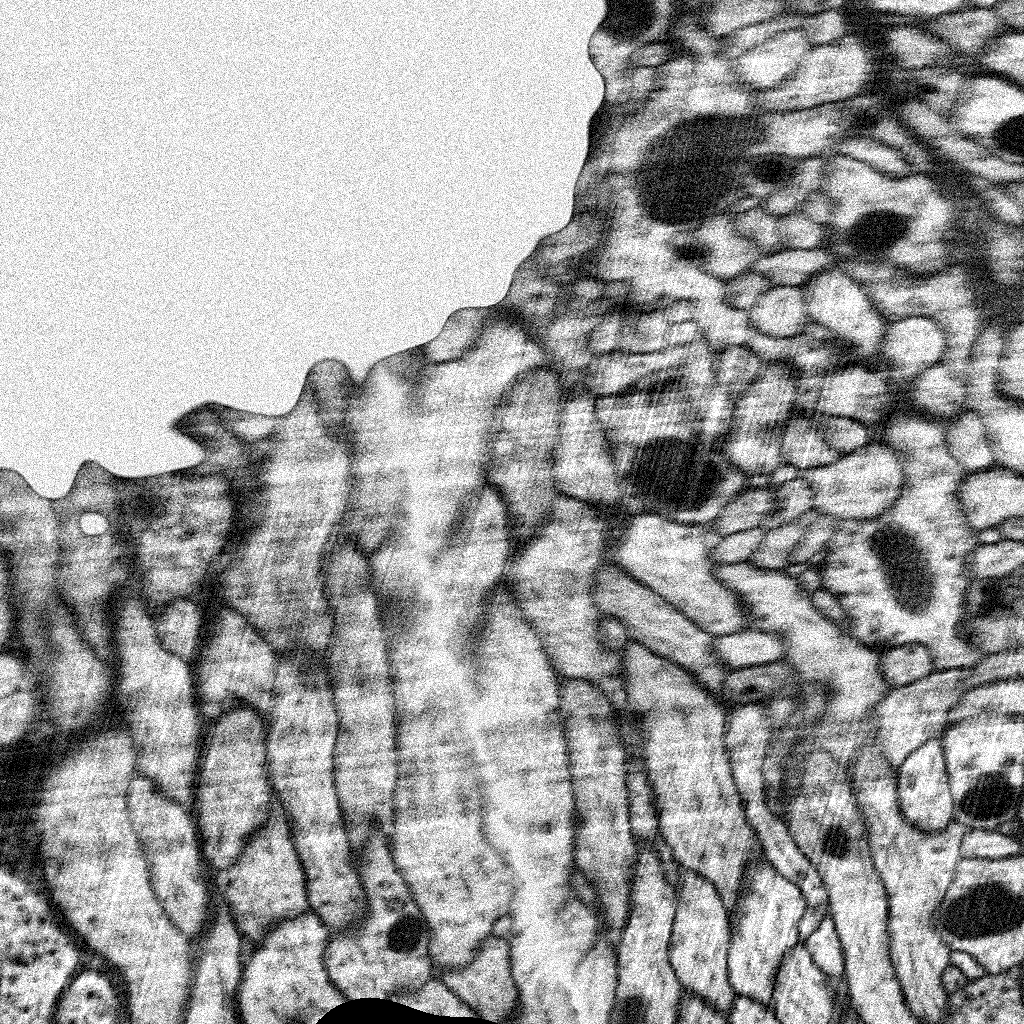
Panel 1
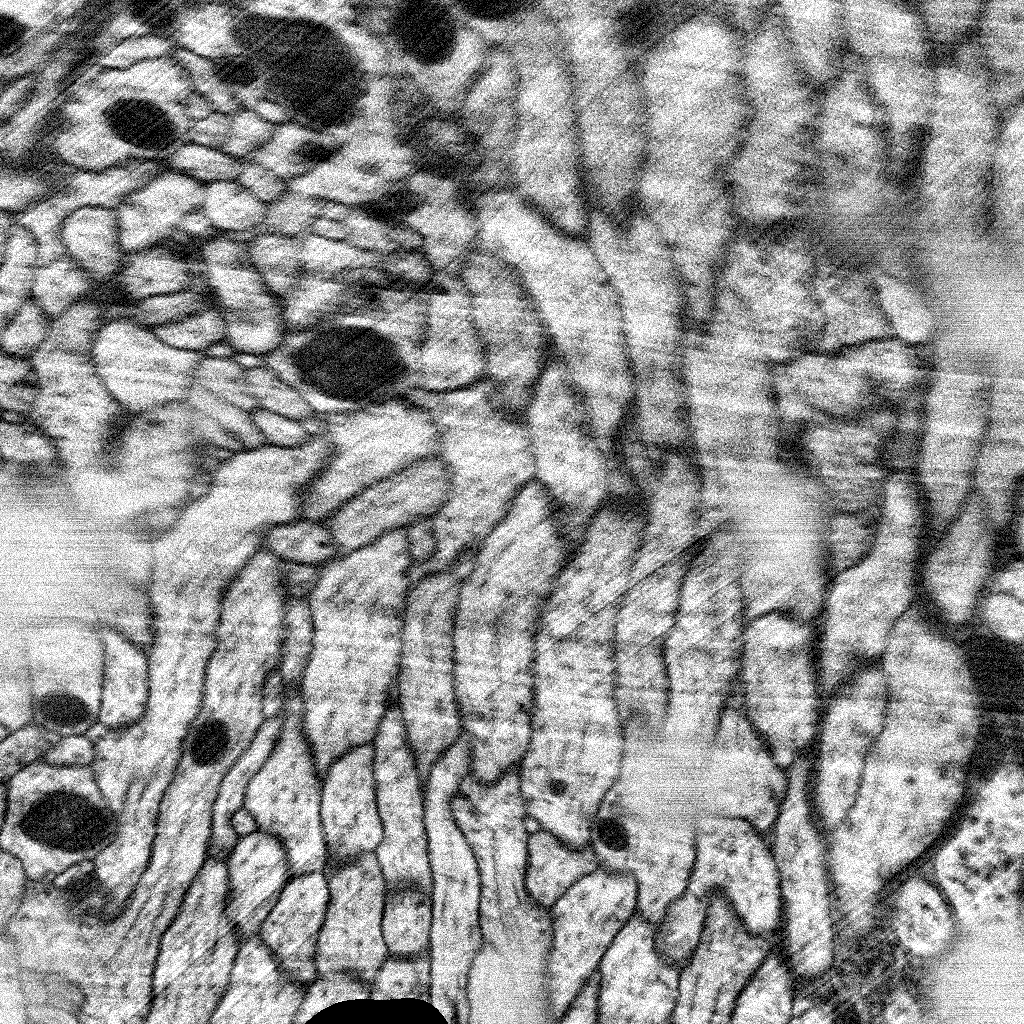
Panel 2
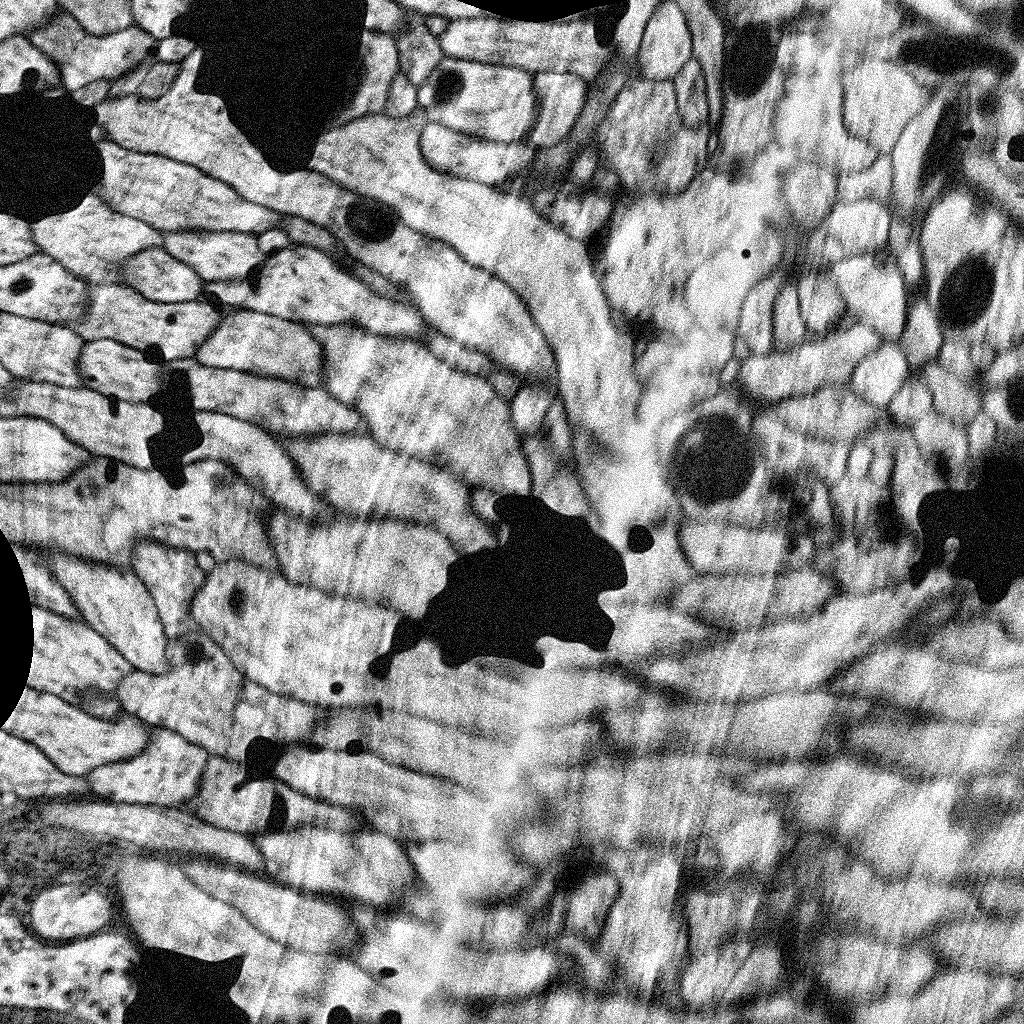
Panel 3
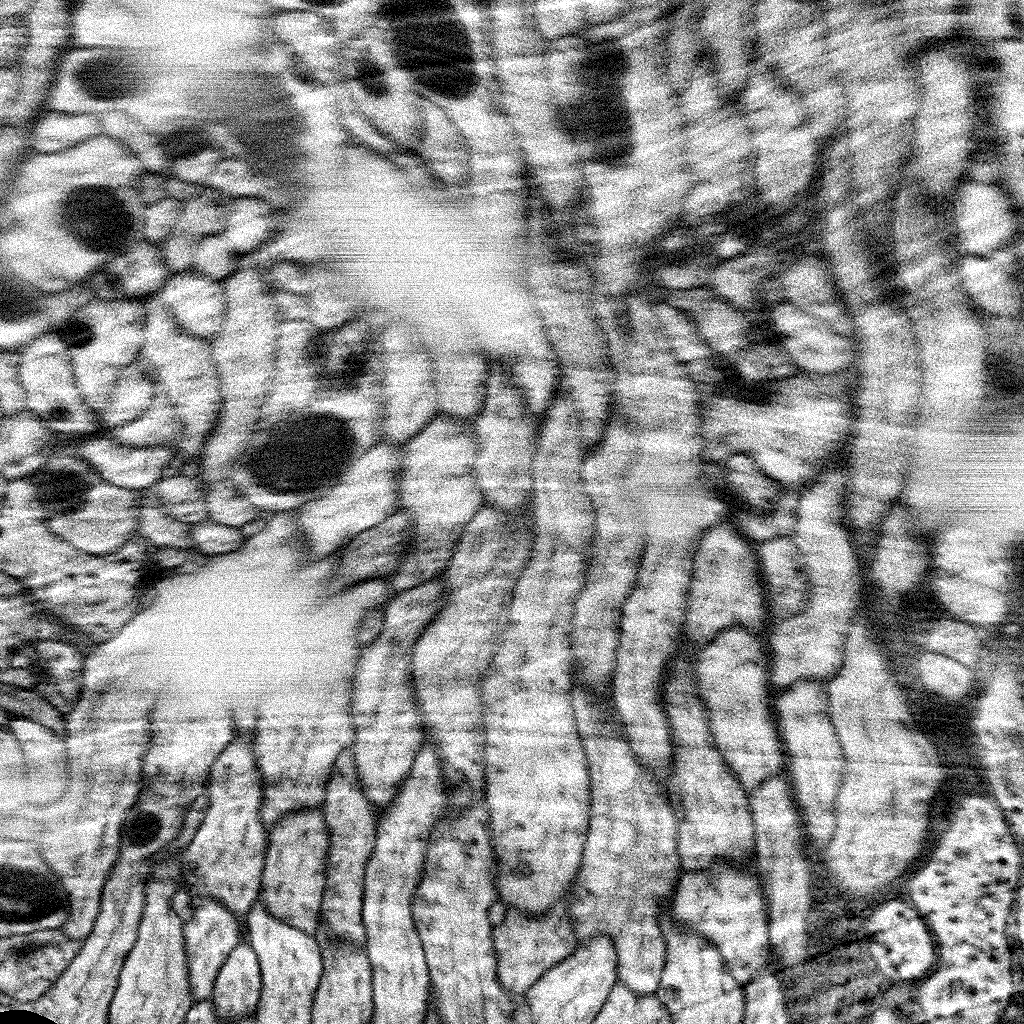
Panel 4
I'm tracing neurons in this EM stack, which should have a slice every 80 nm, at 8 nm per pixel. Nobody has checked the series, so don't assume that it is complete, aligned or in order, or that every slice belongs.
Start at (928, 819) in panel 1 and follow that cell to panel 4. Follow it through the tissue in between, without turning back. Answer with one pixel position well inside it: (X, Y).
(46, 751)

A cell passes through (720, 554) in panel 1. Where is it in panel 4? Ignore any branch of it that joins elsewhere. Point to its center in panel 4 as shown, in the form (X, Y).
(212, 538)

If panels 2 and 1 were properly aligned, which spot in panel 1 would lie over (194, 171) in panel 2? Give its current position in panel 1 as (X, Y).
(819, 278)

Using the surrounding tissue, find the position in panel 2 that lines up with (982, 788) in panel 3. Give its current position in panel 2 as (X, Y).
(639, 27)

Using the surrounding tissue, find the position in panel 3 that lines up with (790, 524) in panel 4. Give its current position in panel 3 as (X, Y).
(550, 939)

